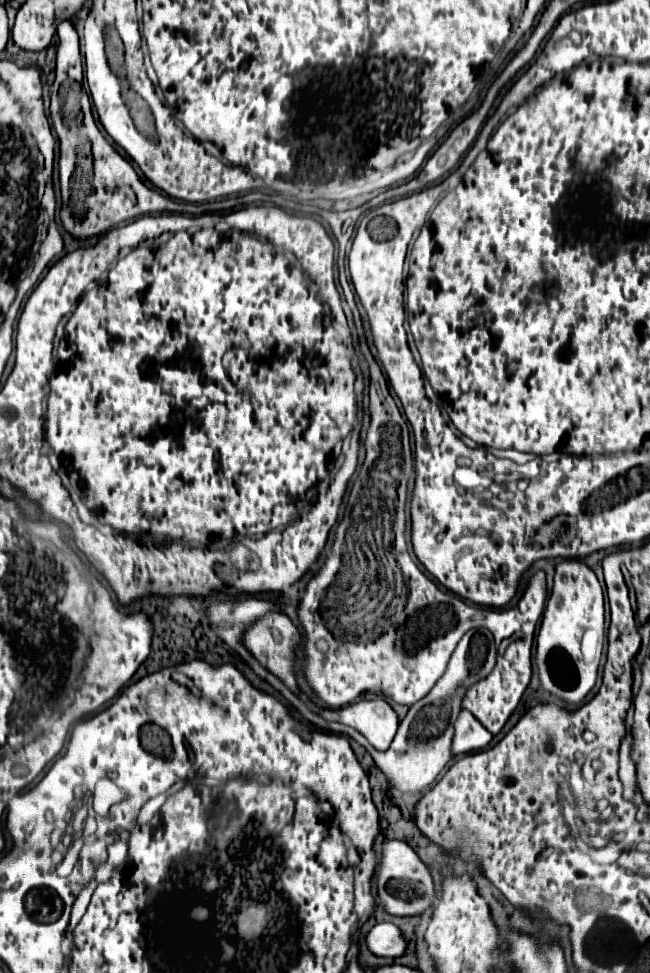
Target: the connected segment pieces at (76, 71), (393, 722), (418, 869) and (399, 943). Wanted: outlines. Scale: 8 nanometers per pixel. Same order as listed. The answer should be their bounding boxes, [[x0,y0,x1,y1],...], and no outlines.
[[50,20,208,240],[316,698,398,752],[376,840,434,916],[366,924,406,956]]

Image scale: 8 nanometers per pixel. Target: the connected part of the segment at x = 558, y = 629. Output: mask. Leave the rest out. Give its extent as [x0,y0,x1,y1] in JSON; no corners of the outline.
[536,560,606,704]

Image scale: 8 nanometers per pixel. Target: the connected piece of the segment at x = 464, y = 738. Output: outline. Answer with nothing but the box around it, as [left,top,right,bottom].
[452,710,492,756]

